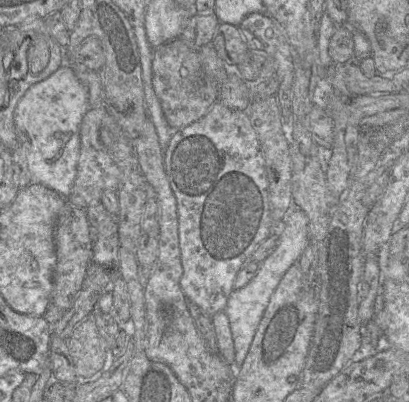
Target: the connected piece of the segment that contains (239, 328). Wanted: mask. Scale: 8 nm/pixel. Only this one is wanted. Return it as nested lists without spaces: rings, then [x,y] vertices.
[[[292,207],[284,218],[284,228],[278,236],[274,251],[262,262],[256,275],[241,289],[234,290],[228,298],[224,309],[228,316],[235,349],[234,366],[240,367],[250,349],[256,330],[262,319],[270,298],[286,271],[296,264],[309,243],[309,219],[304,211]]]

